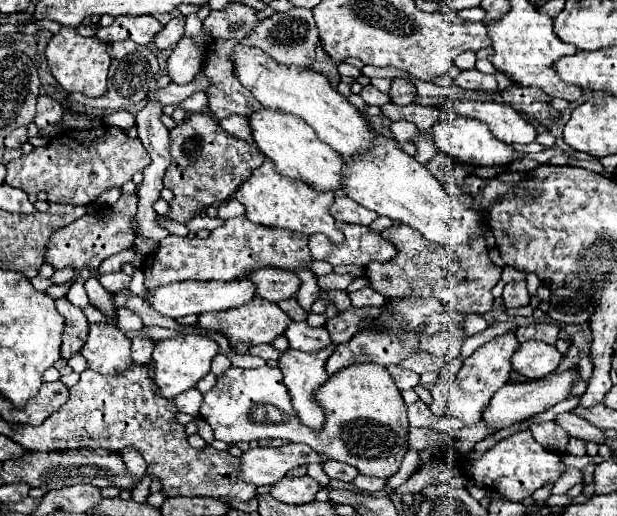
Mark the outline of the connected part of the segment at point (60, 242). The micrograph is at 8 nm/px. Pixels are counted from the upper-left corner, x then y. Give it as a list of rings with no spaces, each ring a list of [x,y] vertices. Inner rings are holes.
[[[121,194],[117,204],[105,206],[103,210],[97,210],[95,214],[85,214],[73,224],[53,232],[53,236],[49,238],[49,246],[45,248],[47,250],[45,262],[51,264],[55,270],[71,266],[75,272],[81,272],[83,268],[89,268],[89,272],[97,276],[97,270],[105,258],[133,248],[135,232],[131,230],[131,220],[135,216],[135,210],[137,210],[137,196]]]

